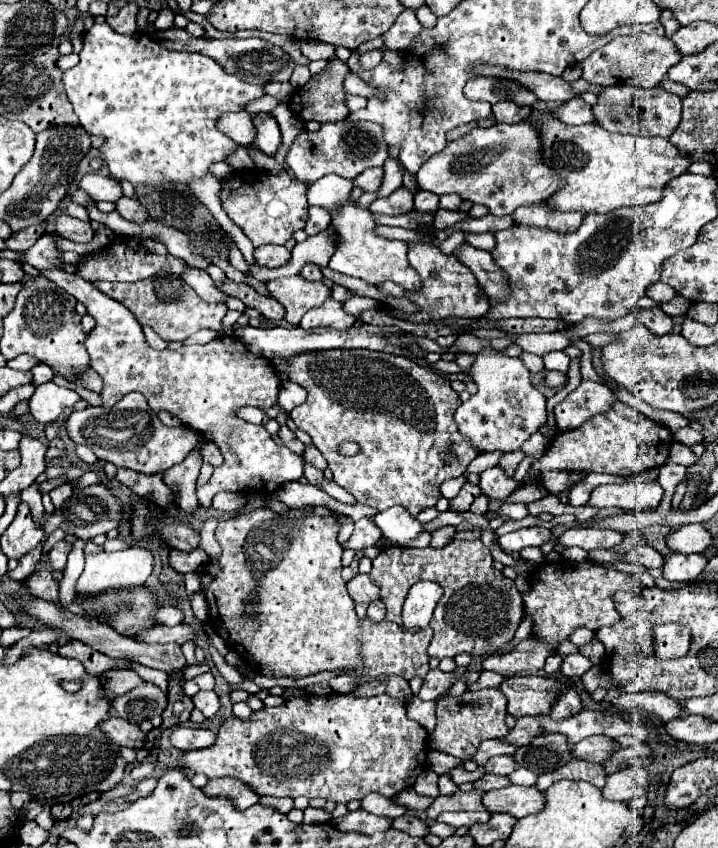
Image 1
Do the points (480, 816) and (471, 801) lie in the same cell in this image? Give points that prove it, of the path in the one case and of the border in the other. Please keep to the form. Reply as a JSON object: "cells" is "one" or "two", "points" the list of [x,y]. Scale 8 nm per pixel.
{"cells":"two","points":[[436,820],[436,818],[442,812],[485,810]]}

